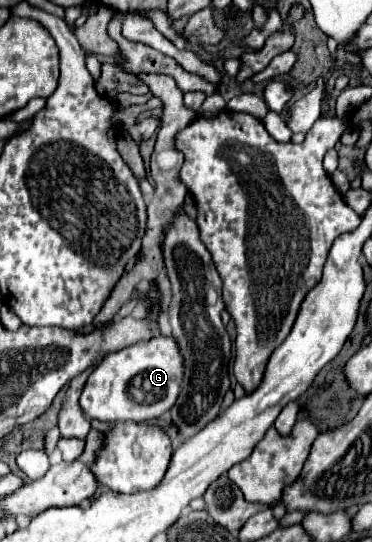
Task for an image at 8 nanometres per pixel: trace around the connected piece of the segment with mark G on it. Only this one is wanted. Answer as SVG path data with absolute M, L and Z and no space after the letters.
M152 337L150 341L140 341L122 351L106 355L98 367L90 373L82 395L80 407L86 417L116 423L116 421L146 421L162 417L174 407L182 385L182 353L178 353L178 343L172 337Z

